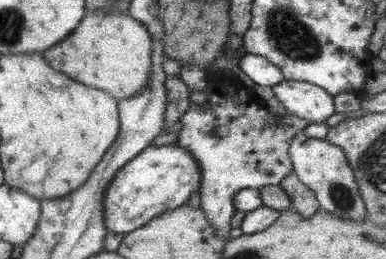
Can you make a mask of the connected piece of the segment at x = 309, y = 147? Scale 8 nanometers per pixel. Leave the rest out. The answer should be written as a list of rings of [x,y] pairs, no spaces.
[[[299,131],[290,141],[288,156],[292,163],[292,171],[308,190],[312,190],[319,210],[324,210],[332,216],[338,216],[342,220],[358,222],[364,218],[364,214],[366,214],[364,204],[360,199],[352,169],[341,148],[324,139],[308,137]]]

